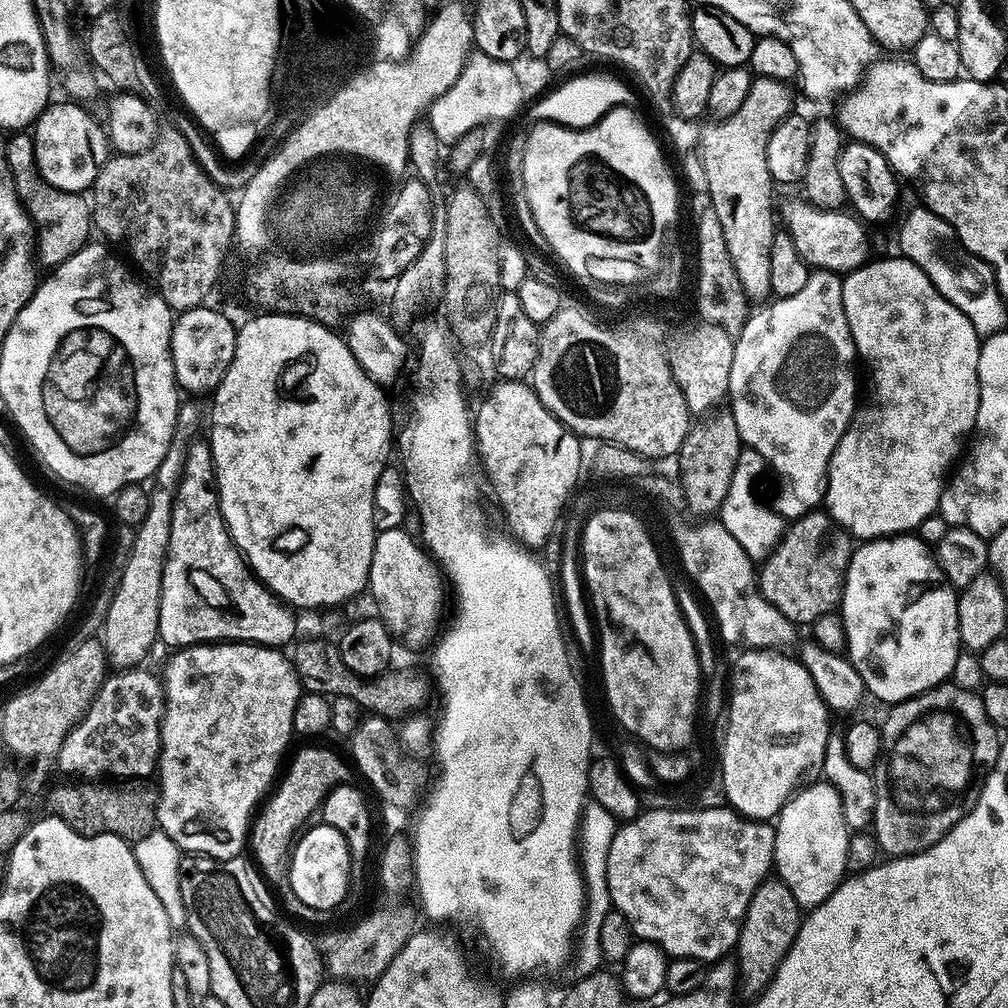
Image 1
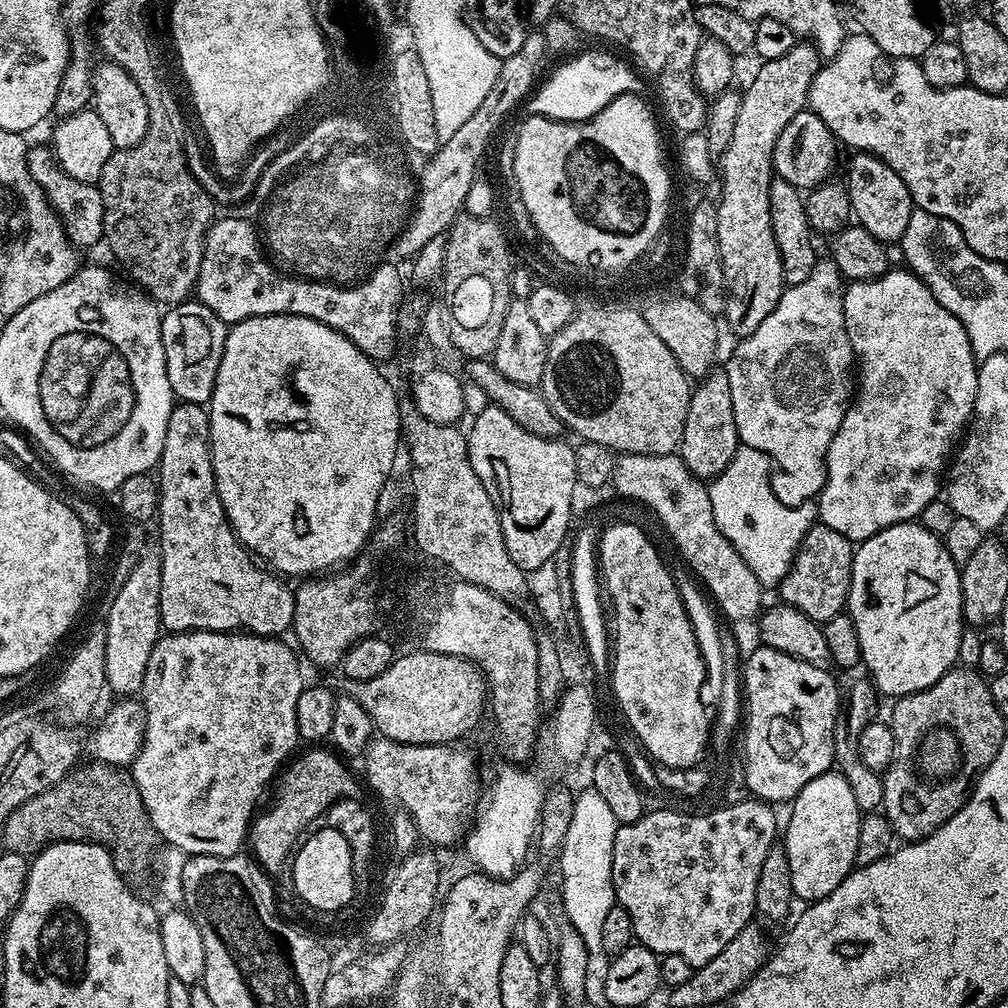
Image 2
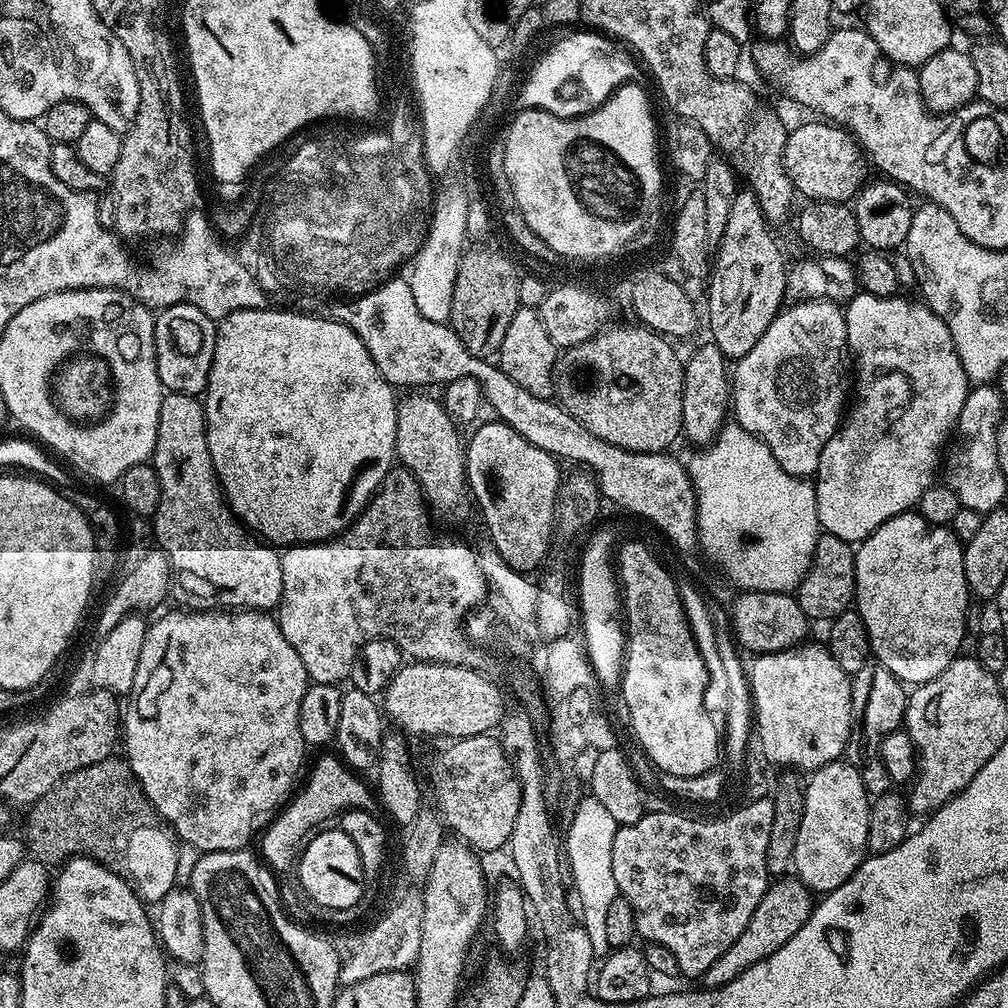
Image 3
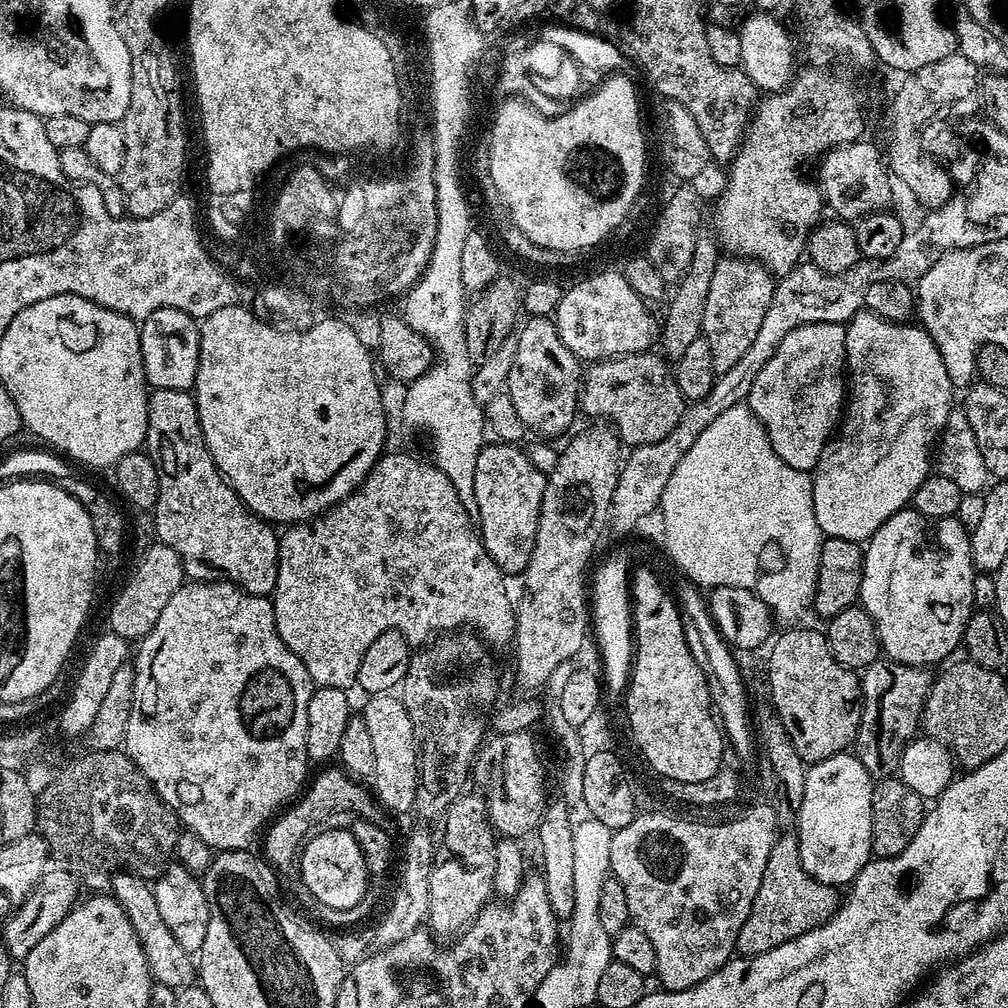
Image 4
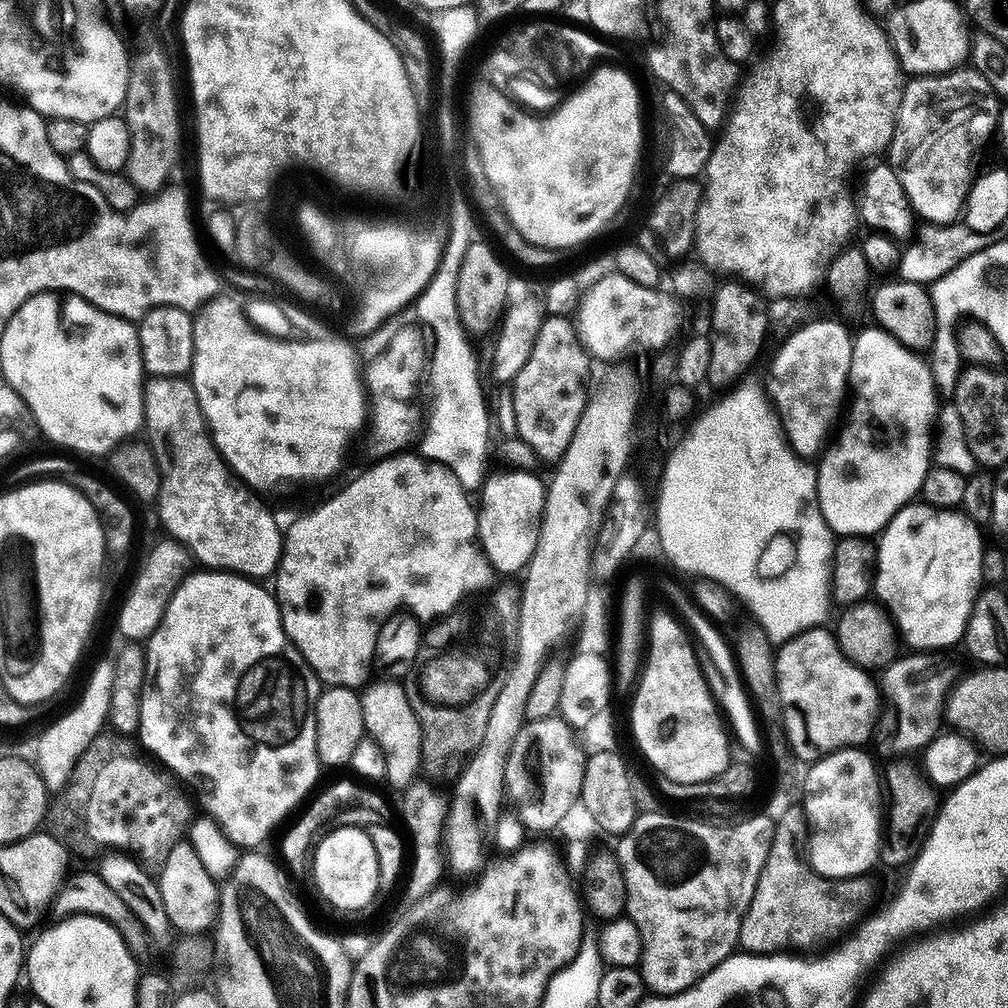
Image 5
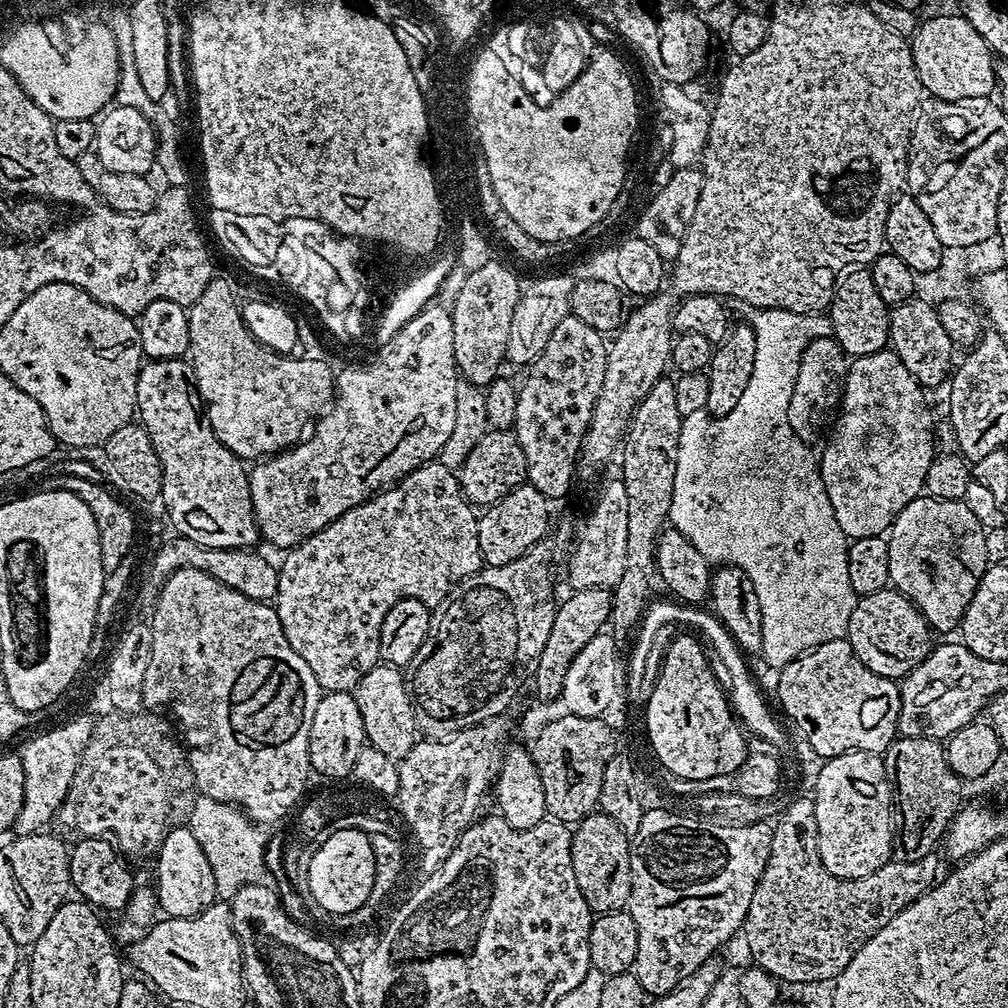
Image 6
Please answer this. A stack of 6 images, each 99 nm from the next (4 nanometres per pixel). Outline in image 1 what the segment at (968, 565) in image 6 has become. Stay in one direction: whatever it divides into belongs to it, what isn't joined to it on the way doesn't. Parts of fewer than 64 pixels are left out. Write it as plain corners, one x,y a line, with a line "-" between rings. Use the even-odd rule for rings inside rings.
901,534
890,536
879,540
870,540
861,543
852,553
852,561
848,564
848,577
844,580
844,599
842,601
842,615
846,626
846,638
848,639
847,659
851,660
854,670
862,678
865,689
872,692
880,700
885,700
885,705
891,706
900,704
903,700
909,700
911,696
917,696
923,692
928,692
932,688
937,688
951,677
954,670
955,659
962,651
962,645
958,630
958,600
957,589
953,587
951,581
944,576
943,570
933,549
925,544
916,534

